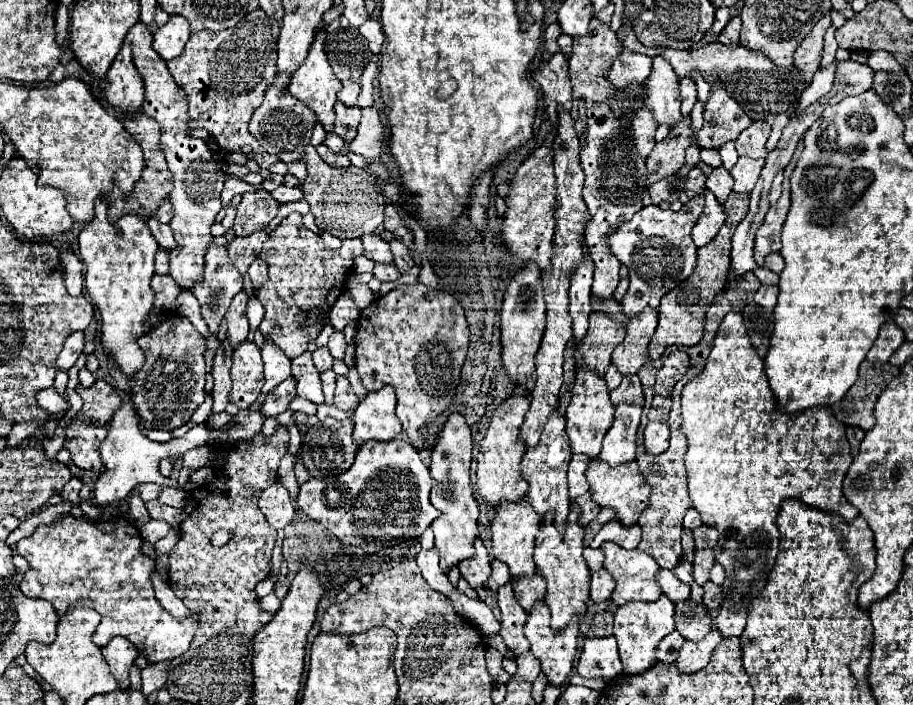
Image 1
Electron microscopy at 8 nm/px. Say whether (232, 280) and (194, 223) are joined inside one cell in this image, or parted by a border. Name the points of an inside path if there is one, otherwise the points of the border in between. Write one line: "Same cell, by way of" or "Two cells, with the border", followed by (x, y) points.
Two cells, with the border (190, 289), (194, 287), (194, 283), (203, 279), (204, 259), (206, 259), (206, 251), (208, 245), (213, 241)

